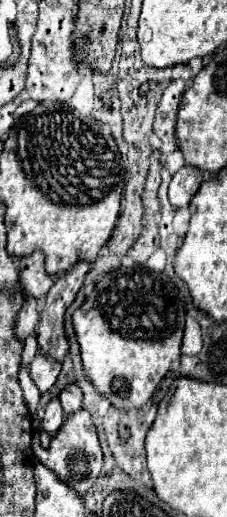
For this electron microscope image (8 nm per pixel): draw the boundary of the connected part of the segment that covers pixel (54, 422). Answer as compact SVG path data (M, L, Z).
M54 397L48 405L46 405L46 415L42 419L42 427L44 431L48 431L50 435L56 435L56 431L60 429L60 425L64 423L64 411L60 405L60 399Z

